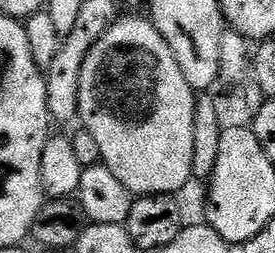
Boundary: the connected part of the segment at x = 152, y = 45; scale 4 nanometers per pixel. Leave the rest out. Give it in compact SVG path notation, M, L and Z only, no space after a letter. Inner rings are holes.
M121 16L90 47L82 75L78 78L79 124L98 143L100 160L134 195L176 195L187 181L193 180L194 111L197 94L186 83L174 51L158 35L147 16Z

